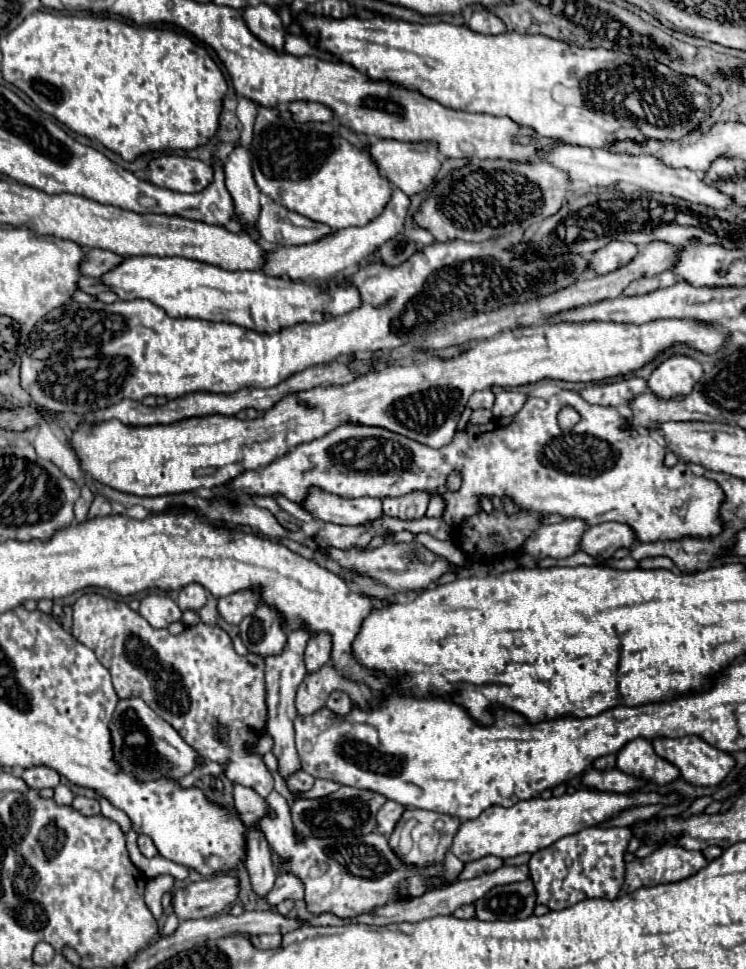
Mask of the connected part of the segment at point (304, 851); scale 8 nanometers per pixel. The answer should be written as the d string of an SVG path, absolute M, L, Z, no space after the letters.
M275 790L267 796L267 802L277 812L275 818L263 818L261 830L269 842L269 848L275 856L289 858L285 866L277 866L279 872L291 872L299 876L305 884L305 902L309 912L333 912L341 918L349 918L355 914L369 912L375 906L387 904L399 896L421 896L429 888L425 886L425 876L443 876L447 882L453 882L457 874L463 870L463 862L455 854L447 854L443 866L429 866L423 870L405 866L395 852L389 848L387 838L381 834L367 836L343 836L343 838L309 838L305 842L297 842L293 836L291 814L285 798Z

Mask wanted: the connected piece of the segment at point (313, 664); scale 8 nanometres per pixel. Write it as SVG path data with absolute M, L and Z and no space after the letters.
M313 634L313 638L307 644L305 650L305 666L309 672L319 670L323 664L329 662L331 658L331 650L333 650L333 638L331 634Z

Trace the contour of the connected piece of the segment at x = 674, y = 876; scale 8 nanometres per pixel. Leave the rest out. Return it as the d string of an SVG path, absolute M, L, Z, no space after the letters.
M665 844L657 848L653 854L627 864L623 892L631 894L645 886L679 882L697 874L697 870L705 866L707 860L703 858L701 852Z

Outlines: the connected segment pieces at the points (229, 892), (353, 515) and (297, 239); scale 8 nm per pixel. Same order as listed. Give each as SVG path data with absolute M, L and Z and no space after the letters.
M221 874L201 882L193 882L177 890L173 898L175 914L181 920L209 918L235 904L239 898L239 878L235 874Z
M317 488L311 490L311 494L303 502L303 508L319 520L333 522L339 526L361 526L361 522L373 522L373 518L381 518L383 514L379 498L345 500L339 496L325 494Z
M263 202L261 214L255 222L255 230L259 232L261 240L271 246L301 246L313 244L333 230L321 222L313 222L297 212L287 210L277 202Z

